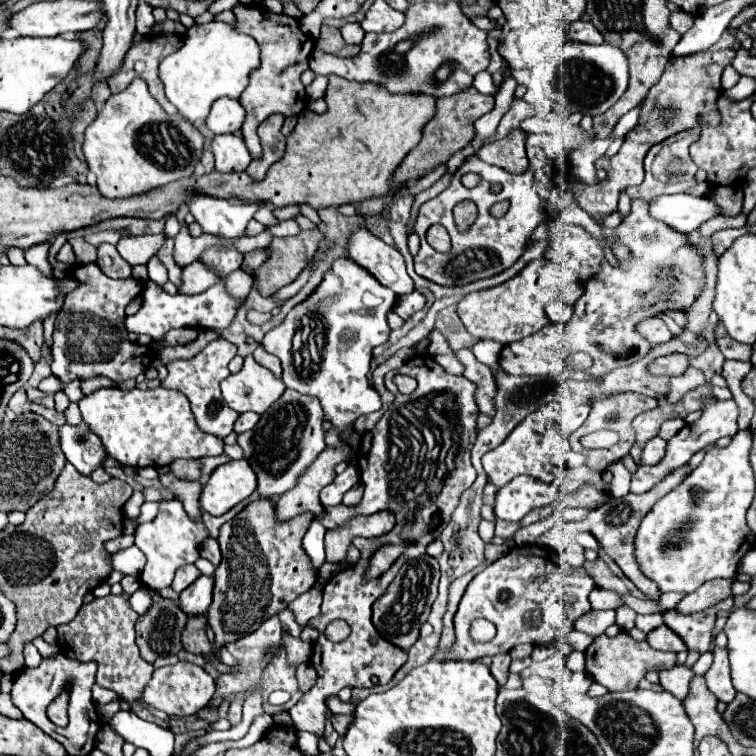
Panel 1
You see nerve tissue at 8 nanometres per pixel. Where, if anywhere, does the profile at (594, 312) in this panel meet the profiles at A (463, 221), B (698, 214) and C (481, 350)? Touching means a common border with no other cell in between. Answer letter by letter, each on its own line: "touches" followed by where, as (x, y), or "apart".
A: apart
B: touches (663, 221)
C: touches (498, 357)

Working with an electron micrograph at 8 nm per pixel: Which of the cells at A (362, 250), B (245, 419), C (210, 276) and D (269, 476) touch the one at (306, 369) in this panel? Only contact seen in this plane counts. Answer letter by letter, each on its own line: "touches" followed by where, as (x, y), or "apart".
A: touches (374, 276)
B: apart
C: apart
D: touches (311, 395)

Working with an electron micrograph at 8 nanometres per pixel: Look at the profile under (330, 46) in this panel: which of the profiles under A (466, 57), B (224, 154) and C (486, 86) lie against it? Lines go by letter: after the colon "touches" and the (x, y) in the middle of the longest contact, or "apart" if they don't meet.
A: touches (339, 54)
B: apart
C: apart

